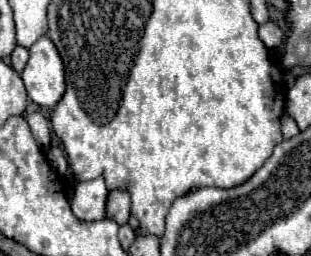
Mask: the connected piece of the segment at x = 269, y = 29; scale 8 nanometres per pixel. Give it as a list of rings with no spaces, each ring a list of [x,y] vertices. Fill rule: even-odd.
[[[267,20],[265,24],[259,26],[259,38],[263,40],[263,44],[267,48],[277,48],[277,46],[281,46],[285,42],[287,30],[283,28],[283,24],[273,22],[273,20]]]

